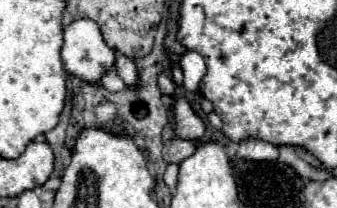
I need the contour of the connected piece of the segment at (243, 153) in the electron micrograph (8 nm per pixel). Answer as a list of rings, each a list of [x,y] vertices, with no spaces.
[[[244,140],[238,144],[236,158],[252,162],[278,162],[278,148],[262,140]]]

